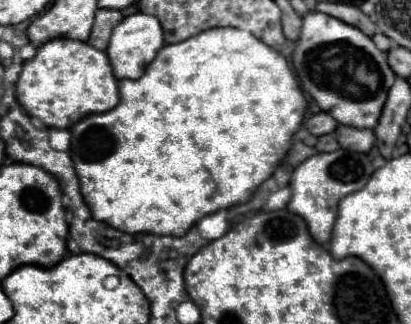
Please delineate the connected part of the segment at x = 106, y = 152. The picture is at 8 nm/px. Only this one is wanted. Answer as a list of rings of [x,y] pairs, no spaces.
[[[211,28],[205,30],[197,36],[191,36],[183,42],[177,44],[165,44],[155,60],[147,66],[145,74],[139,80],[119,80],[119,94],[121,102],[103,114],[89,114],[83,120],[79,120],[71,128],[71,160],[75,164],[79,184],[81,184],[81,194],[91,208],[91,214],[95,220],[105,222],[117,230],[123,230],[127,234],[159,234],[159,236],[183,236],[193,224],[197,224],[203,216],[213,214],[223,208],[231,208],[235,204],[245,204],[253,198],[255,190],[275,172],[275,168],[283,162],[287,156],[289,144],[293,140],[293,134],[299,130],[303,116],[305,116],[305,106],[307,100],[303,96],[303,90],[294,75],[292,68],[281,52],[275,48],[263,44],[251,32],[239,30],[239,28]]]

